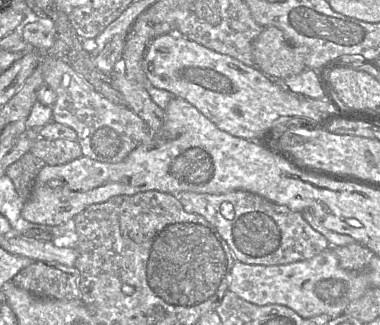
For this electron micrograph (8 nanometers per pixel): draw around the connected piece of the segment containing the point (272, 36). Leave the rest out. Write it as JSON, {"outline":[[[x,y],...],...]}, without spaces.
{"outline":[[[275,26],[263,28],[252,43],[252,53],[255,67],[266,76],[285,80],[307,69],[302,48],[290,44]]]}

